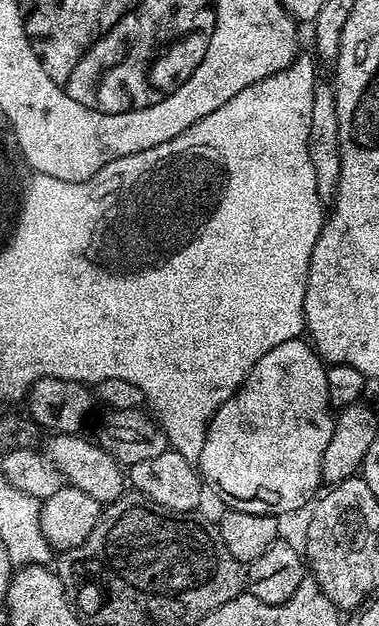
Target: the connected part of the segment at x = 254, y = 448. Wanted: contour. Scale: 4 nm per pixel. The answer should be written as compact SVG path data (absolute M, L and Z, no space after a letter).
M302 339L280 343L252 367L246 382L214 412L196 465L203 482L214 488L226 509L283 515L300 508L317 491L322 481L324 447L328 447L334 430L326 370L313 344Z

